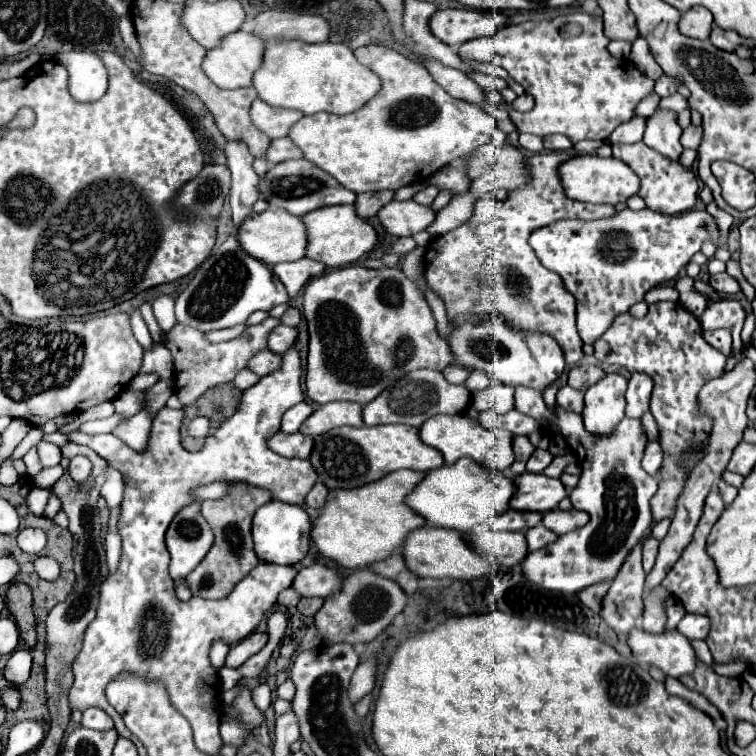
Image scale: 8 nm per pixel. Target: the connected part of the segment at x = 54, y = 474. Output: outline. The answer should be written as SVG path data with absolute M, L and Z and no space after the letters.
M54 466L54 468L44 468L42 472L38 472L34 476L34 484L36 486L54 486L58 482L58 478L62 476L62 466Z

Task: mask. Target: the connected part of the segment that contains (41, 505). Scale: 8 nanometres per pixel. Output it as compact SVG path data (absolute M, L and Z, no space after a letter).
M32 488L28 494L28 508L35 516L42 516L50 498L50 490Z

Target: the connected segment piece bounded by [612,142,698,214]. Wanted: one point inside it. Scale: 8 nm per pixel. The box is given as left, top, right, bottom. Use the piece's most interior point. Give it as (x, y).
(666, 186)

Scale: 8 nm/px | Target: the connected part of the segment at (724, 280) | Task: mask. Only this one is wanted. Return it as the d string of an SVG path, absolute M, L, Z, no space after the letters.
M714 274L714 276L710 276L710 286L718 292L718 294L730 294L730 296L734 296L734 294L738 294L740 292L740 284L738 284L738 280L736 278L732 278L730 274Z

